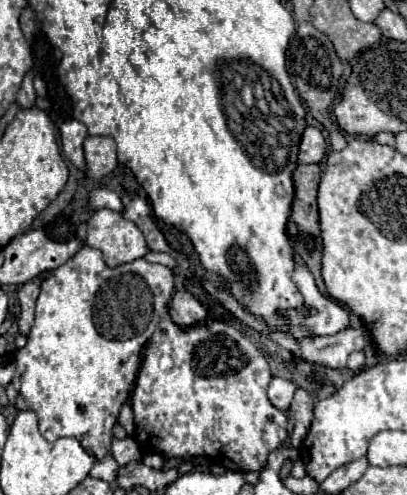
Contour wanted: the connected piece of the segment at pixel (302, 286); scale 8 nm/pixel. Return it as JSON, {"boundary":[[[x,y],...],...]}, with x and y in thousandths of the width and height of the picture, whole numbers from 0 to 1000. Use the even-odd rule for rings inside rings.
{"boundary":[[[732,523],[732,539],[722,547],[722,572],[732,576],[737,592],[752,604],[752,616],[771,620],[776,636],[742,636],[737,628],[703,628],[717,653],[752,657],[771,677],[821,677],[860,657],[860,628],[826,612],[816,600],[791,596],[776,580],[776,568],[767,552],[747,539],[747,531]]]}

